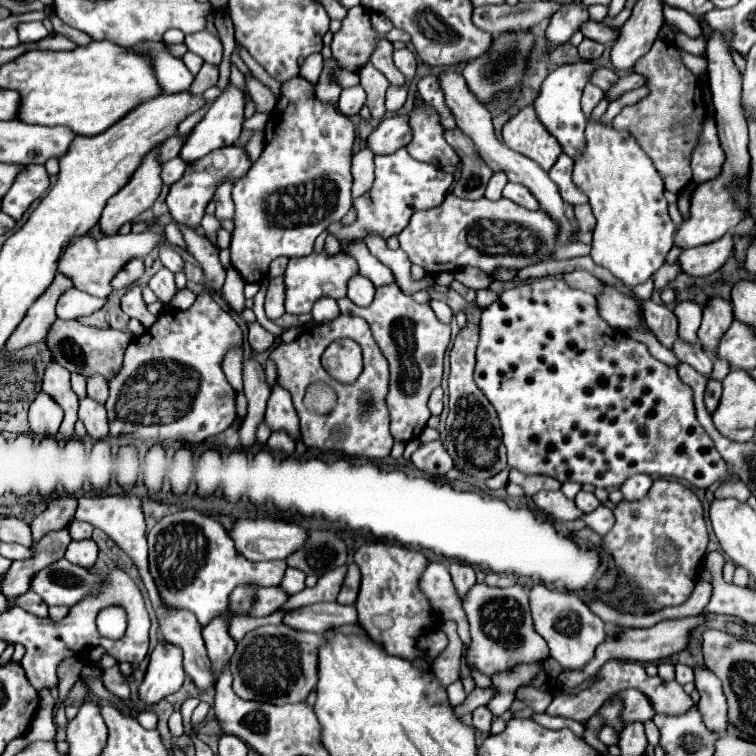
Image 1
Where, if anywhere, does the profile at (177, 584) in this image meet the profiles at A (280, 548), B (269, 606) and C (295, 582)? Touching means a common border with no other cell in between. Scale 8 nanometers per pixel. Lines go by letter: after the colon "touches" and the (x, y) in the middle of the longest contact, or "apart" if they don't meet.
A: touches (249, 559)
B: touches (270, 586)
C: touches (283, 575)

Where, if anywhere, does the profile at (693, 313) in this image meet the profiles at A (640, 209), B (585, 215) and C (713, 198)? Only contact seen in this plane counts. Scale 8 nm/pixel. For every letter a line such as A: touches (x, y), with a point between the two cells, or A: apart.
A: apart
B: apart
C: apart

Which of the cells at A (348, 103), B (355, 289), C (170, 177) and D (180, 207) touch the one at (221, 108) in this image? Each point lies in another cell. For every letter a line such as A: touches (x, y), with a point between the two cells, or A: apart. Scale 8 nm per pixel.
A: apart
B: apart
C: touches (183, 160)
D: touches (211, 151)

